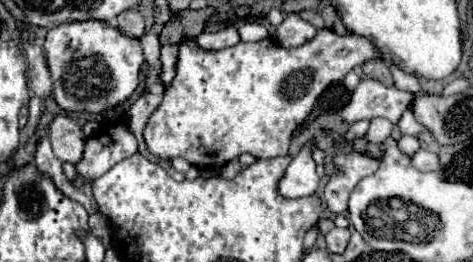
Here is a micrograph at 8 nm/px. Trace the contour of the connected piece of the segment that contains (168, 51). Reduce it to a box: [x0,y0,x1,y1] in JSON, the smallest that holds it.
[161,46,179,86]

